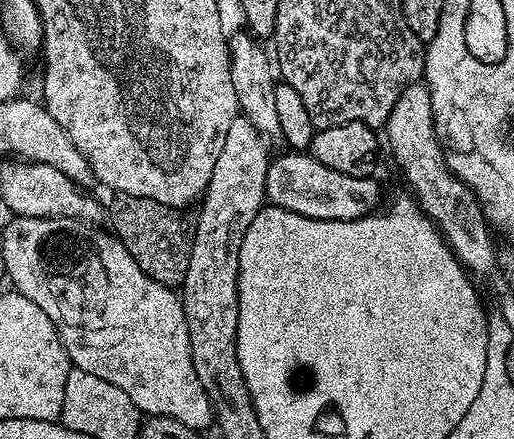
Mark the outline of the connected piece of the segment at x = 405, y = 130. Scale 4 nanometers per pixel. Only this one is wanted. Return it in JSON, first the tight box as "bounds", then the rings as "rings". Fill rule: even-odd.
{"bounds":[383,82,498,276],"rings":[[[414,82],[401,92],[383,126],[383,132],[404,179],[413,189],[411,191],[417,204],[440,230],[457,260],[474,276],[496,276],[498,248],[491,239],[491,227],[472,189],[458,180],[446,166],[434,131],[429,90],[422,82]]]}

